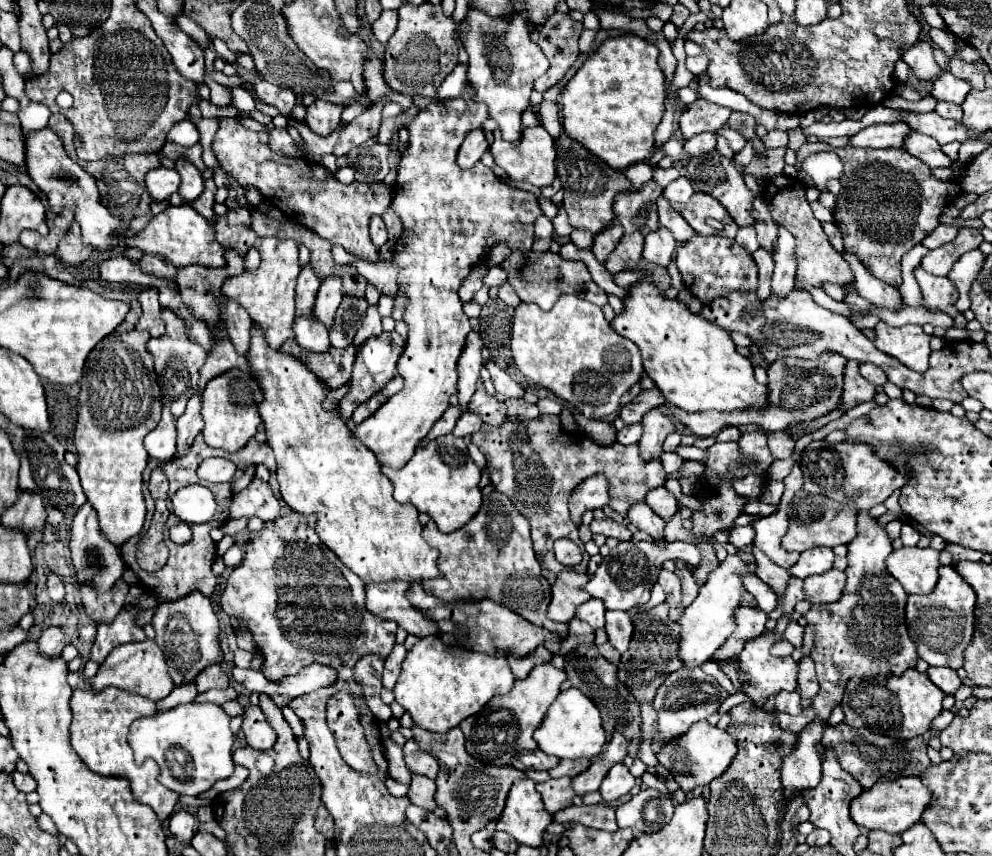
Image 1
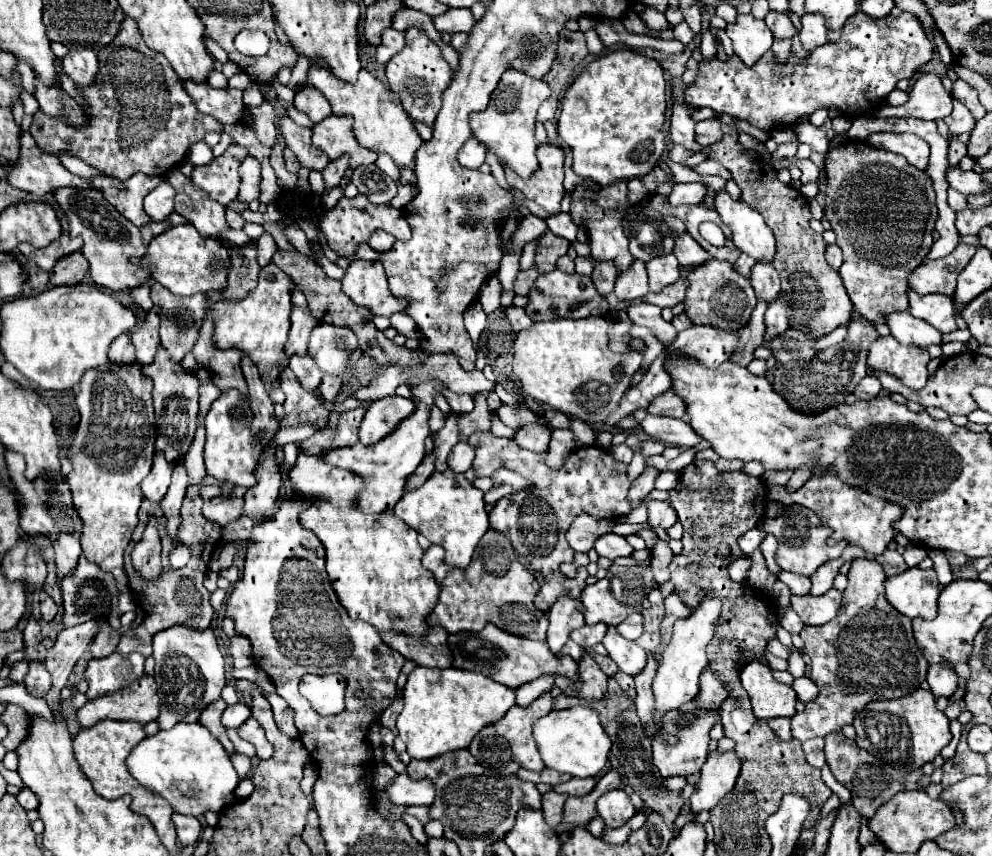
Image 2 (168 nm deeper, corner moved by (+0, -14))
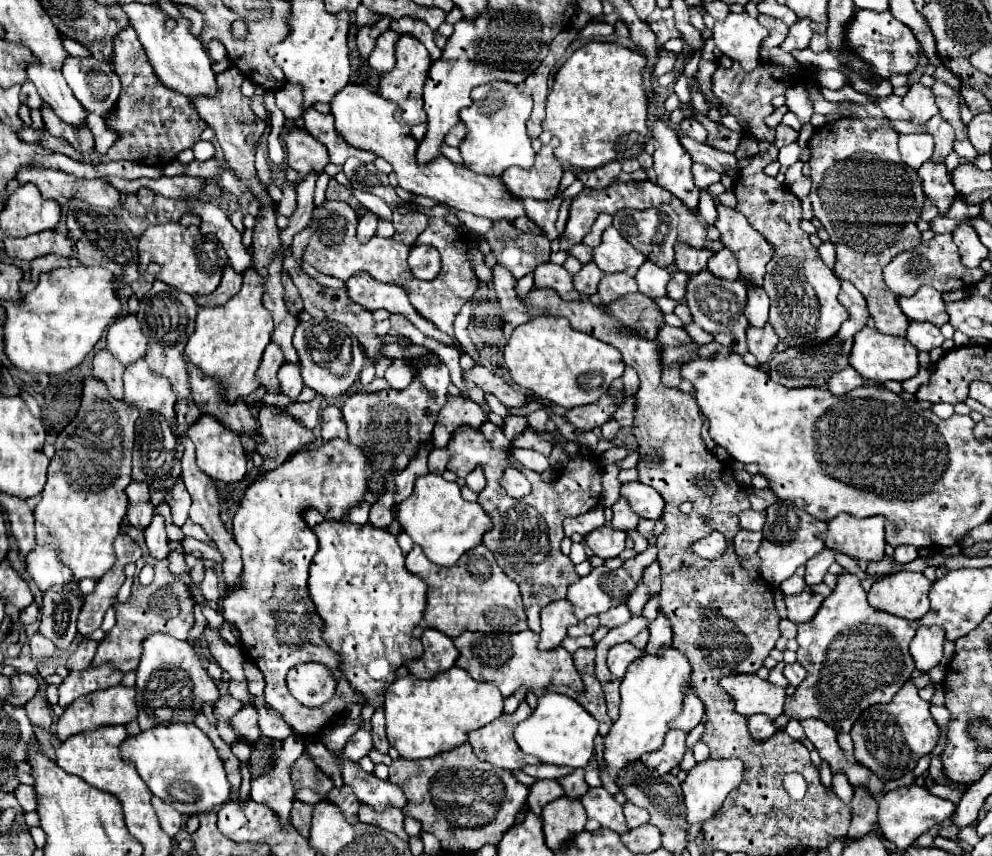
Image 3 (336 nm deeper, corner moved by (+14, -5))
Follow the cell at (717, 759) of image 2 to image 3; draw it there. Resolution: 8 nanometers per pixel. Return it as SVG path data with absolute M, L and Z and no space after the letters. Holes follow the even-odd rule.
M709 758L705 762L699 762L693 770L689 770L685 782L681 784L683 794L685 794L685 806L687 806L687 822L703 824L709 818L713 818L719 812L719 808L723 806L729 792L739 786L741 778L743 778L743 762L739 758L729 758L729 760L711 760Z

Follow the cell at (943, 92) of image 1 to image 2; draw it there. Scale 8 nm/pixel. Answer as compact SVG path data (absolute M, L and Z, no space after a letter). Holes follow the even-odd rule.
M953 99L953 113L947 117L947 119L943 119L945 123L947 123L947 127L949 127L949 131L953 133L953 135L959 135L959 133L969 133L971 129L973 129L973 125L975 125L975 119L973 119L973 115L967 111L967 107L963 107L963 103L959 103L957 99Z

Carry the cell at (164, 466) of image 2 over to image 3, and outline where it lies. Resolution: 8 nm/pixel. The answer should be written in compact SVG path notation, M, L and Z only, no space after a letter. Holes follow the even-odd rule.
M131 482L127 486L127 496L129 496L129 510L127 510L129 524L137 530L145 530L145 526L149 526L153 518L153 506L149 502L147 484Z

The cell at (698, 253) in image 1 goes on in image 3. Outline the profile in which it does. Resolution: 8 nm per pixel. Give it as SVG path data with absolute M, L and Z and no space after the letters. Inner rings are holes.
M703 270L699 274L693 274L687 286L687 304L689 310L693 314L693 322L699 324L705 332L713 334L713 338L723 344L729 346L735 354L743 356L747 352L747 340L745 340L745 330L749 326L743 308L745 308L745 294L747 288L741 286L741 282L737 280L723 280L723 278L715 278L711 272Z

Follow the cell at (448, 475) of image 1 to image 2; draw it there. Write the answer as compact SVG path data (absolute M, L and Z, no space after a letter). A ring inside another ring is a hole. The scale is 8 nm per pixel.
M435 471L421 487L405 489L393 513L409 523L417 533L425 535L431 543L445 549L445 561L453 567L467 567L471 563L473 551L479 539L489 529L489 517L483 503L483 491L473 487L471 481L463 477L445 477Z

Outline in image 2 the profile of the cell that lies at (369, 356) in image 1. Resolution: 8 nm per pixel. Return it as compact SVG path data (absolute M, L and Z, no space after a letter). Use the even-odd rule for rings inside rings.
M363 401L363 405L357 407L355 411L345 411L339 415L337 433L335 433L335 445L337 447L355 445L359 441L357 431L359 431L359 425L361 425L361 419L363 419L367 407L369 407L369 401Z

